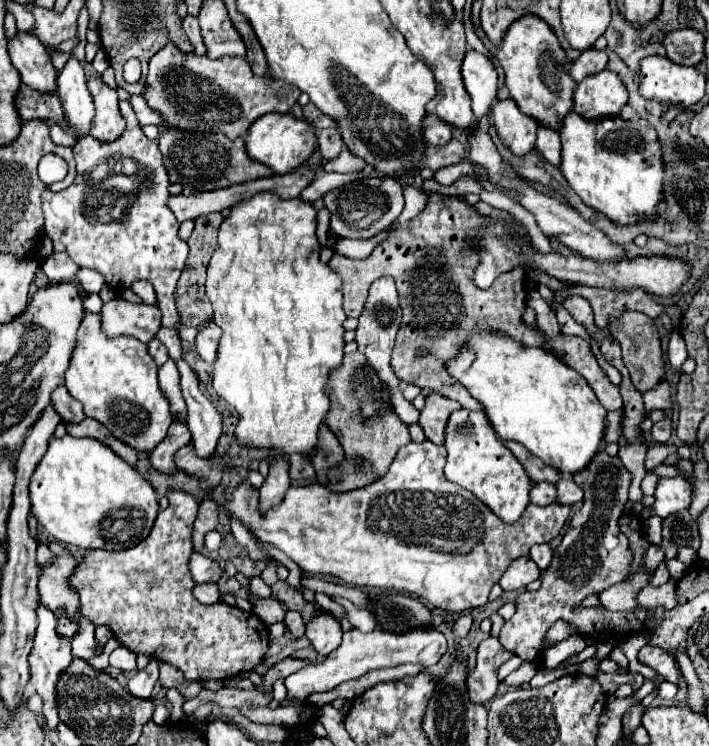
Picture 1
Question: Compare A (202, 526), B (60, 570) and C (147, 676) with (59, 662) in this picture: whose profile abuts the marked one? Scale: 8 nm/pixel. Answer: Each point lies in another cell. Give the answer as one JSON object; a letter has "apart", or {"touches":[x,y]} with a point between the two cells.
{"A":"apart","B":{"touches":[47,608]},"C":"apart"}

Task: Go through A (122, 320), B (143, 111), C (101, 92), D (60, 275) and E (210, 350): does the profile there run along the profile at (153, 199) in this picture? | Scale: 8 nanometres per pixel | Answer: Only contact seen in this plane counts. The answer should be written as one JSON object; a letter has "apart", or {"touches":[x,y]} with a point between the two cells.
{"A":{"touches":[160,313]},"B":{"touches":[134,113]},"C":{"touches":[122,130]},"D":{"touches":[68,256]},"E":{"touches":[196,337]}}

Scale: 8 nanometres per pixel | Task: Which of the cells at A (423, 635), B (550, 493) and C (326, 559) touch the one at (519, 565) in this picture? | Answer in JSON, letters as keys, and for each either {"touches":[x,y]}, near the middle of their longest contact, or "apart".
{"A":"apart","B":"apart","C":{"touches":[510,564]}}

